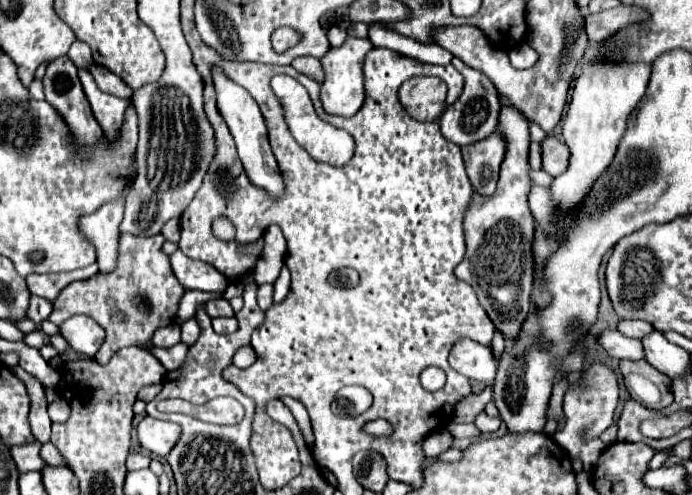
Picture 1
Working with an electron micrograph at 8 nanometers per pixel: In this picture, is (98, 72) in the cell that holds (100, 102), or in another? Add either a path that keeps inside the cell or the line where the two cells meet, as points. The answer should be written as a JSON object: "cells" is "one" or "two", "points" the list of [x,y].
{"cells":"two","points":[[88,69],[89,72],[91,72],[91,74],[93,75],[93,78],[95,78],[97,86],[103,92],[116,96],[117,98],[129,100]]}

